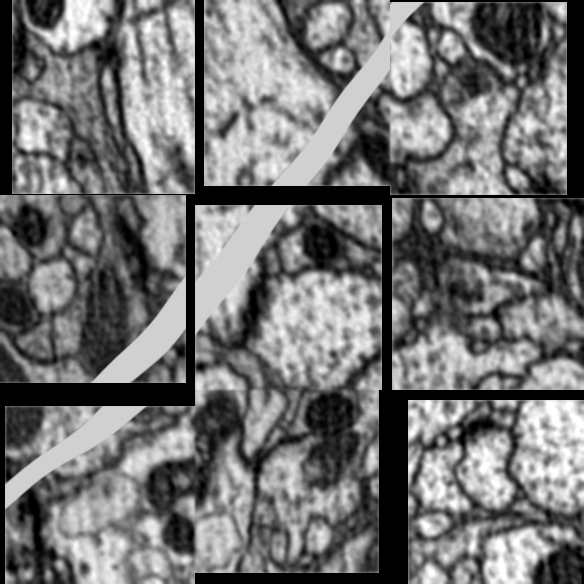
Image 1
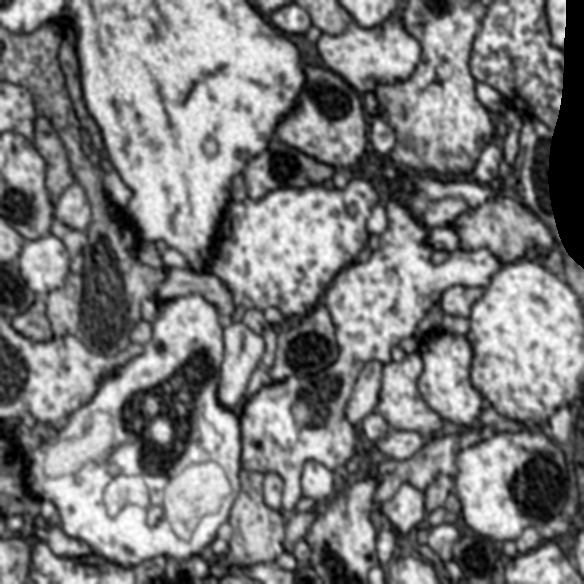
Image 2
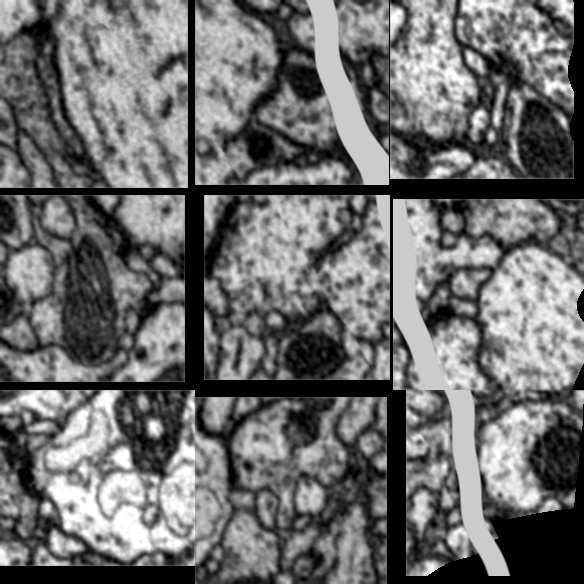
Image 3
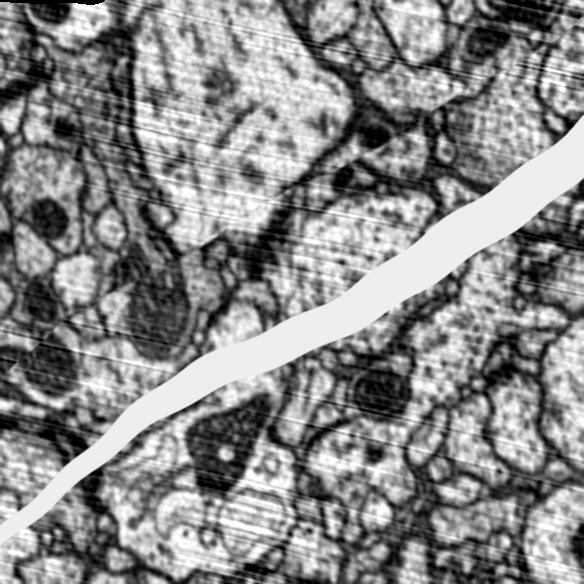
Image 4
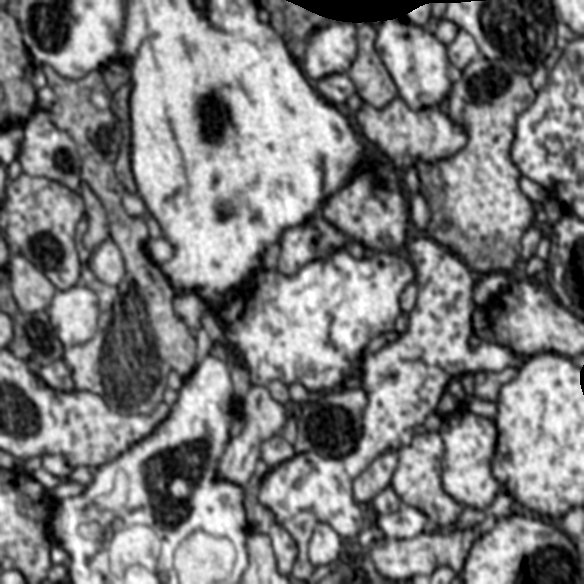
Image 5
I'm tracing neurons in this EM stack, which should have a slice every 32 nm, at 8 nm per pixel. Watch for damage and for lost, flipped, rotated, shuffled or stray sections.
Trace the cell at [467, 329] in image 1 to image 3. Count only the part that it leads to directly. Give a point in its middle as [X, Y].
[452, 220]

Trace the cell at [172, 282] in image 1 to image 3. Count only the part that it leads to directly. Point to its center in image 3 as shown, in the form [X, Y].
[163, 264]

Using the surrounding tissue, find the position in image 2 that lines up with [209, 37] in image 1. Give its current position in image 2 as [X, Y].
[161, 8]

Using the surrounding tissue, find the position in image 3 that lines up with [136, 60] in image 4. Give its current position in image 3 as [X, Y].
[62, 46]

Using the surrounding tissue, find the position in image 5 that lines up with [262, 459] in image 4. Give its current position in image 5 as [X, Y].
[214, 495]

